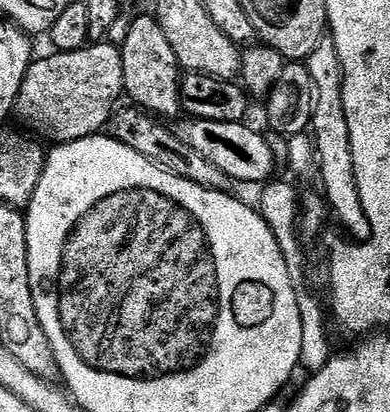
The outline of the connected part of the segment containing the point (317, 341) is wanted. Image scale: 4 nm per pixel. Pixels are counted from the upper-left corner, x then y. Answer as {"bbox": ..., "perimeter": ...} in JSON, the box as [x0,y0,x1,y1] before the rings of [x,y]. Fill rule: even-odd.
{"bbox":[256,180,332,375],"perimeter":[[[272,180],[261,187],[261,194],[256,208],[265,223],[268,224],[278,246],[280,246],[281,255],[284,256],[285,267],[288,268],[289,279],[292,280],[293,290],[296,292],[297,307],[300,309],[301,328],[303,329],[303,343],[300,348],[299,367],[309,375],[315,374],[324,368],[324,365],[330,361],[332,351],[330,351],[330,342],[326,332],[325,309],[322,308],[317,298],[308,290],[304,278],[304,268],[306,258],[300,242],[300,215],[301,203],[298,202],[297,190],[288,182],[278,182]]]}

